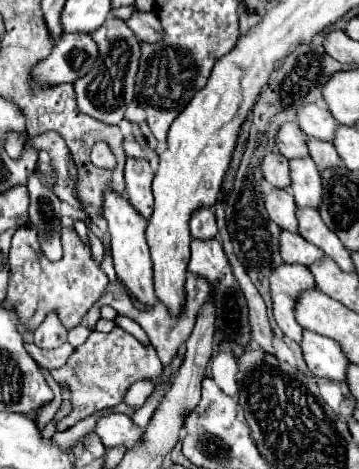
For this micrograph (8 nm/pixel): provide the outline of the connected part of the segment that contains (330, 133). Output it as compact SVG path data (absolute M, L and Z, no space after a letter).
M308 104L298 110L298 126L316 140L334 142L334 132L338 130L338 122L330 116L330 110L320 104Z

